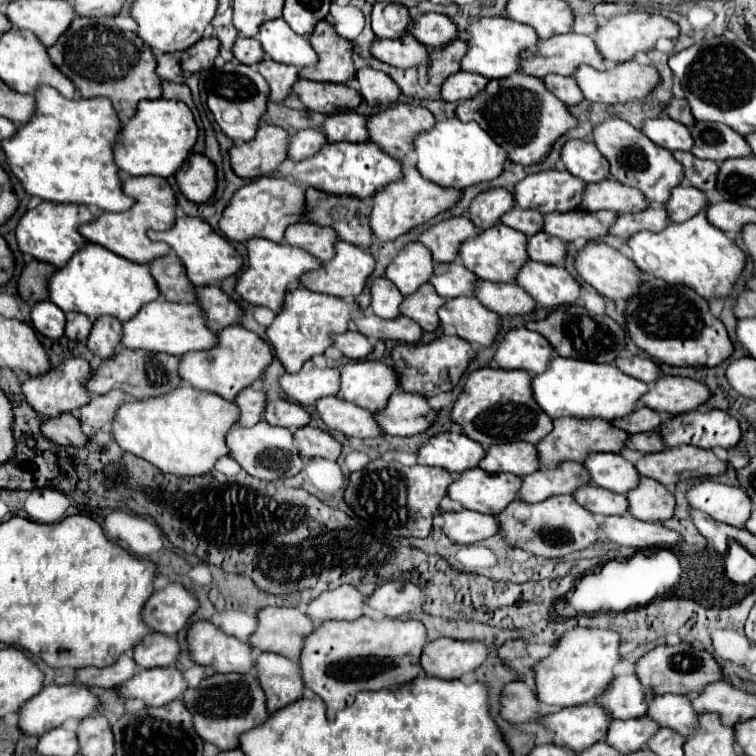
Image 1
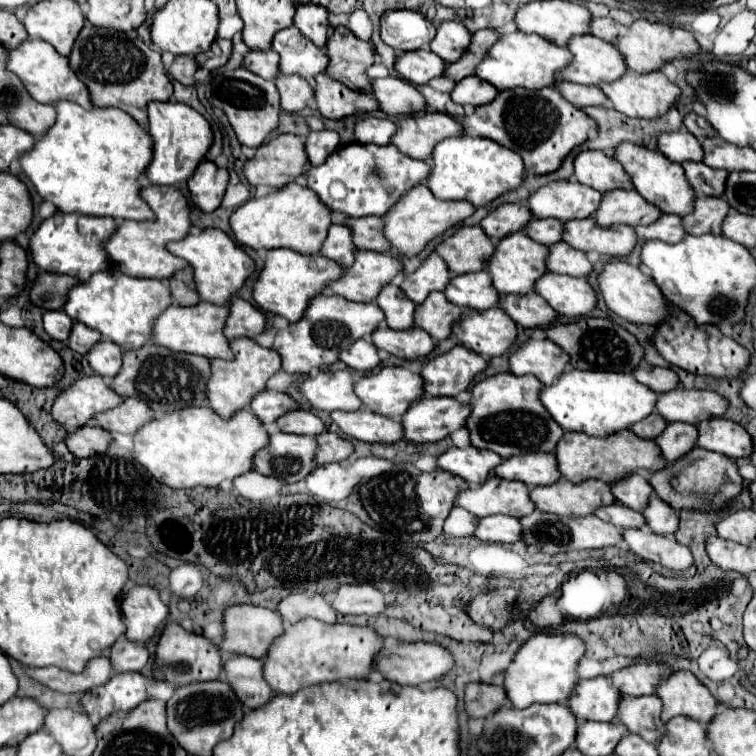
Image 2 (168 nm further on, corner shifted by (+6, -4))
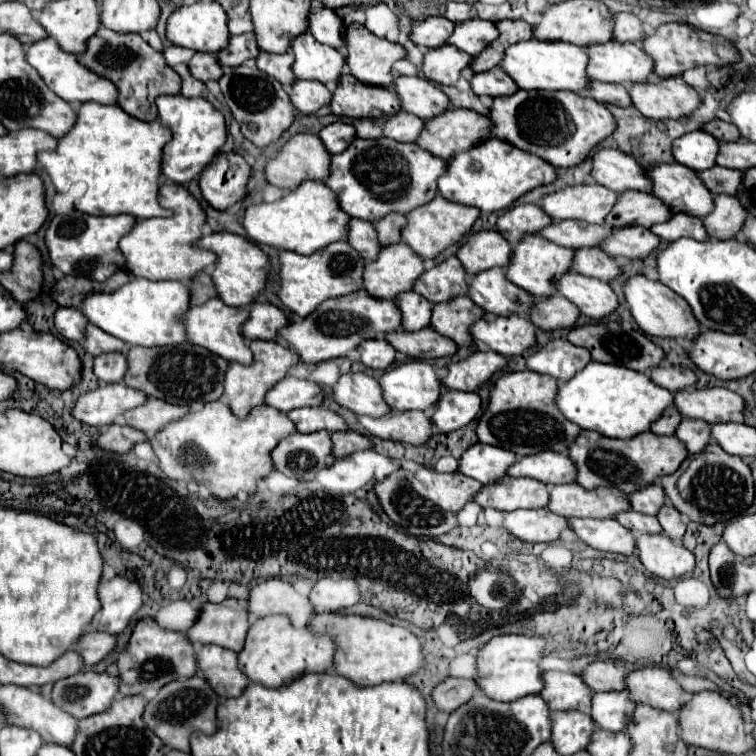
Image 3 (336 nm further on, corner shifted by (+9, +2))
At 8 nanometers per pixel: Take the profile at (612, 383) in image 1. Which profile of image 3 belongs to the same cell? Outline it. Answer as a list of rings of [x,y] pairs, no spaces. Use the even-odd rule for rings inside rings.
[[[588,362],[574,378],[558,384],[554,402],[570,422],[584,430],[596,430],[608,438],[630,438],[646,432],[662,410],[672,404],[672,392],[656,386],[642,372],[614,364]]]

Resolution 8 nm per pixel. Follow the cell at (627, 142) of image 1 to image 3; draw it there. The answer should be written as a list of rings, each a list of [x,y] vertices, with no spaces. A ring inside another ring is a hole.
[[[660,162],[648,168],[648,176],[652,180],[652,194],[672,212],[702,218],[712,210],[712,192],[700,182],[692,168],[678,162]]]

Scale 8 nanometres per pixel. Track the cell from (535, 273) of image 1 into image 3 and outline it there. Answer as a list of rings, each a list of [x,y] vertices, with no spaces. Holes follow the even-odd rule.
[[[566,272],[562,278],[554,282],[554,286],[558,294],[568,298],[580,310],[580,314],[594,320],[608,316],[618,306],[614,290],[606,282],[594,280],[590,276]]]

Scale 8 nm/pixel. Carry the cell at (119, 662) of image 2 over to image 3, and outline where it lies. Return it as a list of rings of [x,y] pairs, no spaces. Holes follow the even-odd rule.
[[[90,630],[78,642],[78,652],[82,654],[86,666],[94,666],[94,664],[102,662],[116,650],[118,650],[118,640],[116,640],[116,636],[112,636],[108,632]]]

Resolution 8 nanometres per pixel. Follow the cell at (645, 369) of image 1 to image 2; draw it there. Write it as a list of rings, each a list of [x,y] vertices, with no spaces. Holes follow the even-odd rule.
[[[641,366],[641,368],[637,368],[633,372],[633,376],[635,376],[635,380],[649,386],[657,394],[669,392],[669,390],[679,386],[679,376],[671,368],[657,368],[657,366],[647,368],[647,366]]]

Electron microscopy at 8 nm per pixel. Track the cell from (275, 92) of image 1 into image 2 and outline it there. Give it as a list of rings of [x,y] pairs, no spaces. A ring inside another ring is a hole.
[[[279,76],[275,80],[281,94],[281,108],[287,112],[299,112],[313,98],[313,88],[301,76]]]

